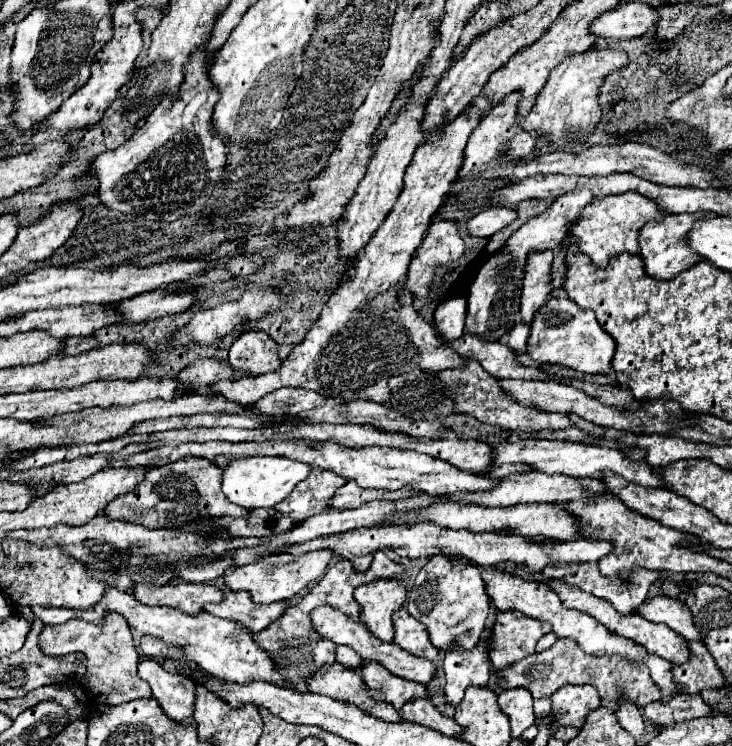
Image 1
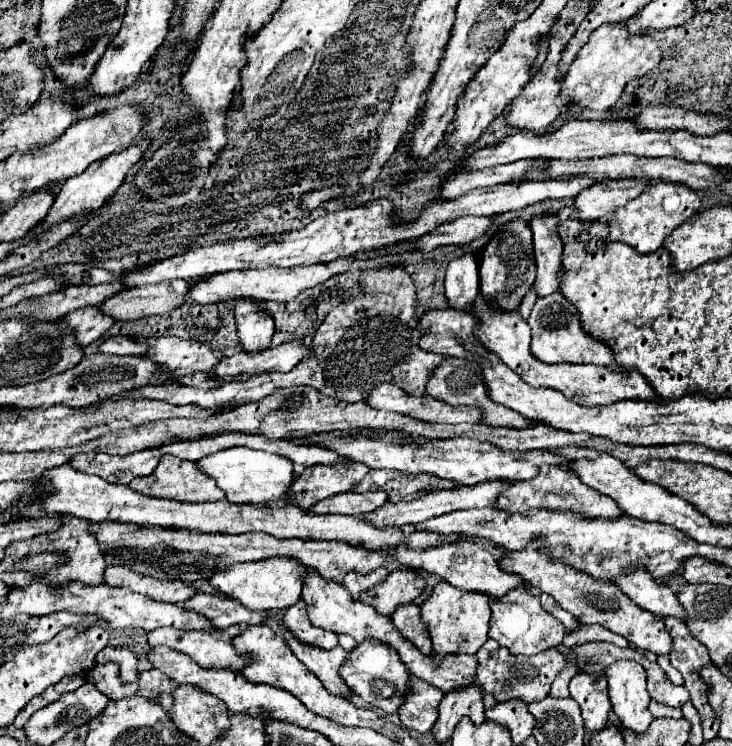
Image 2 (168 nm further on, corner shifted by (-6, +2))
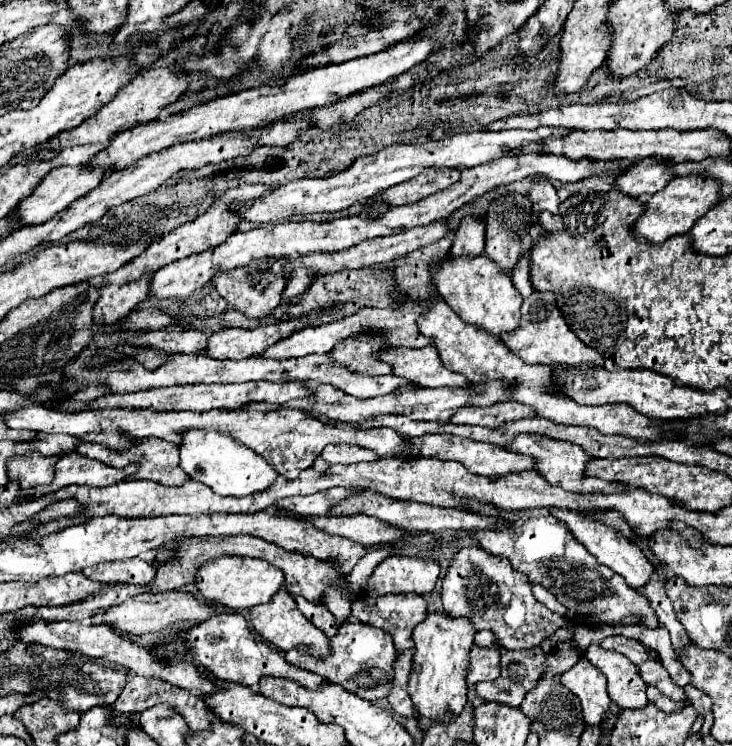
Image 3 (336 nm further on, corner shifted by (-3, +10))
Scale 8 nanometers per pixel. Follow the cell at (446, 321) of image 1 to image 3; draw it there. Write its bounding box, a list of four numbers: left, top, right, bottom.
[451,216,485,258]

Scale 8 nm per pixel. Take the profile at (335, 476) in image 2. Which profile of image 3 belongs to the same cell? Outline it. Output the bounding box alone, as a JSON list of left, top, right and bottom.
[311,446,377,472]

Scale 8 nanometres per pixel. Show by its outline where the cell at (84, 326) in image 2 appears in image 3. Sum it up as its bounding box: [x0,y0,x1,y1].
[93,272,153,326]

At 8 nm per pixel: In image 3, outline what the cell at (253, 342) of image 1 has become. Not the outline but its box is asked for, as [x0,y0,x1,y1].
[213,262,285,320]

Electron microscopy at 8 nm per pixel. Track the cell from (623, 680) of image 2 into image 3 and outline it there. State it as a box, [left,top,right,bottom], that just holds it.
[585,642,647,710]

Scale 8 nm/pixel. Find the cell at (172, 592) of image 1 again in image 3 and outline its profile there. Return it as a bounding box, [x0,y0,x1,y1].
[83,558,155,584]

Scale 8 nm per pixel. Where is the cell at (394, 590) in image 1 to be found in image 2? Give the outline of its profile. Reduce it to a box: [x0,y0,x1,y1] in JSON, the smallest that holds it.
[362,568,426,616]

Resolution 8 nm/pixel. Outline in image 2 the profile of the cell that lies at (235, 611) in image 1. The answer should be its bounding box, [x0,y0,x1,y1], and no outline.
[184,592,266,630]

